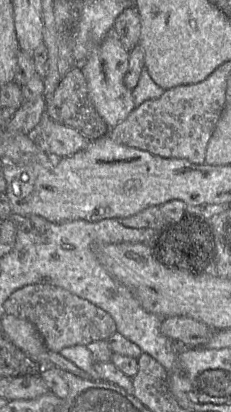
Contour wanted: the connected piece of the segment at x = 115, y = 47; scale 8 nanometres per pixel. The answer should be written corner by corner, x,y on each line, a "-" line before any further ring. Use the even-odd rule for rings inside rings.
111,31
81,66
87,82
89,98
96,111
110,128
117,126
135,109
132,91
124,84
128,60
129,52
123,47
115,33

